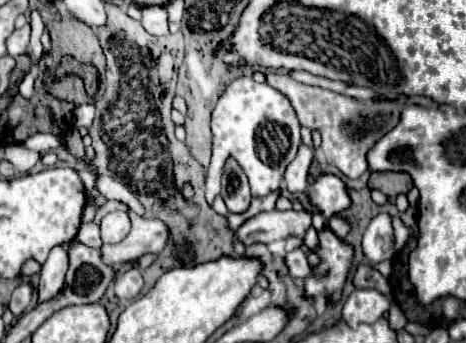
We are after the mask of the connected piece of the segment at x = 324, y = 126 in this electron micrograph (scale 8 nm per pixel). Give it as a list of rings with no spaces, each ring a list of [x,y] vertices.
[[[267,73],[267,83],[289,97],[299,123],[309,129],[319,129],[323,141],[321,151],[325,153],[329,165],[341,169],[347,177],[357,179],[363,171],[367,171],[365,153],[373,141],[381,139],[389,129],[393,129],[399,121],[401,105],[397,101],[383,101],[383,103],[359,103],[349,97],[341,97],[337,93],[325,91],[321,87],[309,87],[295,81],[289,73]]]

